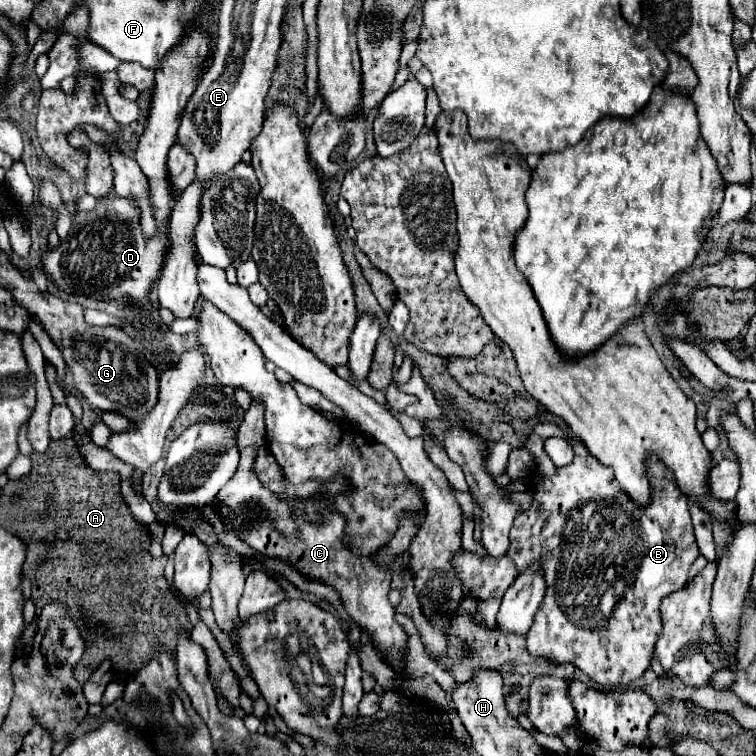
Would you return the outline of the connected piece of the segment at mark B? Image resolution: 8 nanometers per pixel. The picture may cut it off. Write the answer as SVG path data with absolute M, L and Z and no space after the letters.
M538 423L530 439L526 441L526 449L534 453L538 465L536 475L532 475L536 499L530 511L524 511L514 519L514 527L510 531L512 543L508 549L508 557L516 563L518 571L522 571L522 565L532 563L540 553L544 559L548 583L546 597L534 617L534 625L528 631L526 647L532 655L544 655L558 663L572 663L600 685L626 685L636 681L650 667L652 649L660 635L658 605L662 597L668 597L670 593L686 585L688 569L700 555L690 521L688 499L674 483L672 471L668 471L654 459L654 499L648 505L652 507L652 515L648 509L646 521L646 513L642 507L632 509L632 499L622 493L620 485L616 483L614 471L598 463L598 459L586 451L582 441L566 437L574 447L574 461L566 467L556 467L552 463L552 459L544 451L544 441L548 437L558 437L558 431L560 429L554 423Z

